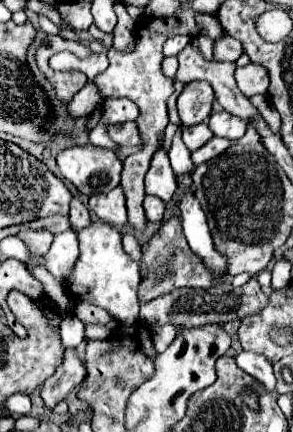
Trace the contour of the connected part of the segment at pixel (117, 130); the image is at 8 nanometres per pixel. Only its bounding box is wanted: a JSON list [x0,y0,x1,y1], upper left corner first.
[108,122,142,146]

